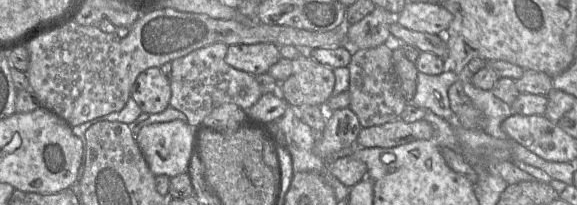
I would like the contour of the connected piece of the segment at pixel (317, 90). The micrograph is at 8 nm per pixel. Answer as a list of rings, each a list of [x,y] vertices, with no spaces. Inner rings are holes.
[[[306,51],[293,60],[293,74],[279,84],[278,92],[285,99],[288,105],[294,108],[301,106],[325,106],[332,95],[335,85],[334,68],[324,66],[314,60]]]

